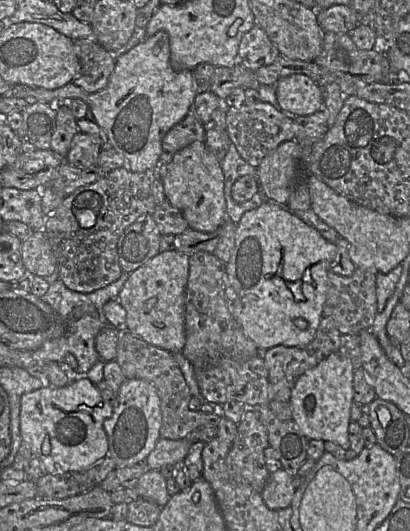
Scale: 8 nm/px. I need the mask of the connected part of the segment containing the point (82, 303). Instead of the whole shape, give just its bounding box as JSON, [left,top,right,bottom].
[32,271,129,385]

